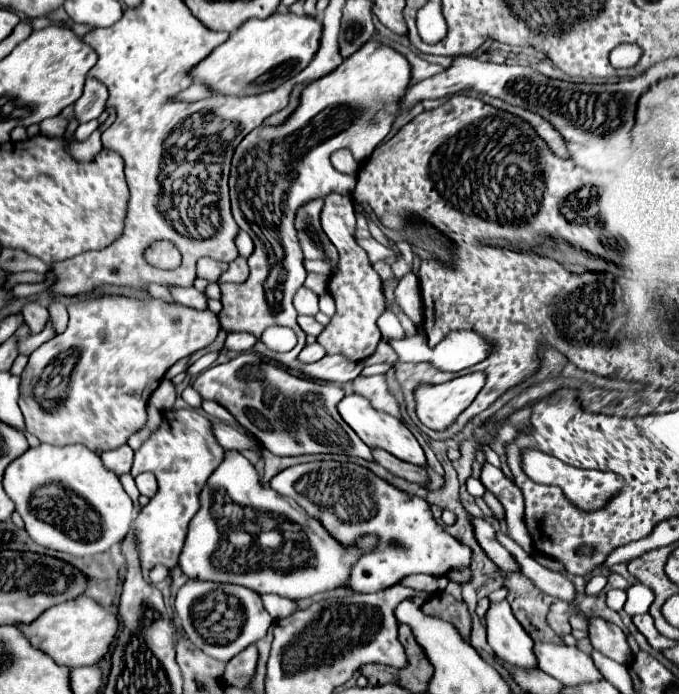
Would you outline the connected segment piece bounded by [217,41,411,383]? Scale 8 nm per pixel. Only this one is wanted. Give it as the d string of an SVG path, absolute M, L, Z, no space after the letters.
M379 41L365 43L337 69L303 85L297 109L281 125L261 125L253 129L243 137L233 155L229 177L231 211L239 227L251 235L255 251L249 257L249 277L245 283L219 283L223 309L217 313L217 319L227 333L247 331L255 335L255 353L271 357L311 379L351 382L362 372L365 363L352 362L341 355L325 355L321 365L303 365L297 361L297 353L305 345L299 335L297 345L287 353L269 351L261 343L263 327L285 325L293 331L299 327L291 301L303 285L307 271L303 267L295 215L305 203L323 199L329 193L351 195L355 189L355 177L335 171L329 155L341 147L353 149L353 155L371 155L391 131L395 119L395 113L391 113L391 105L395 105L393 97L399 97L399 93L407 89L409 77L409 63L401 53Z

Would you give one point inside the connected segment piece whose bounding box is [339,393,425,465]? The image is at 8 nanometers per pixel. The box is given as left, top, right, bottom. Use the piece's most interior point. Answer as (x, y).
(377, 429)

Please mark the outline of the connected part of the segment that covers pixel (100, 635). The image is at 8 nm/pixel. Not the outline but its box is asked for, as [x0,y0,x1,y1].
[15,597,117,669]

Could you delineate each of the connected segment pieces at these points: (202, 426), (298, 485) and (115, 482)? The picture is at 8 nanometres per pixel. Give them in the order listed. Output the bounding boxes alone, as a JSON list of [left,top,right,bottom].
[[131,409,223,571],[269,461,473,591],[3,445,133,557]]

